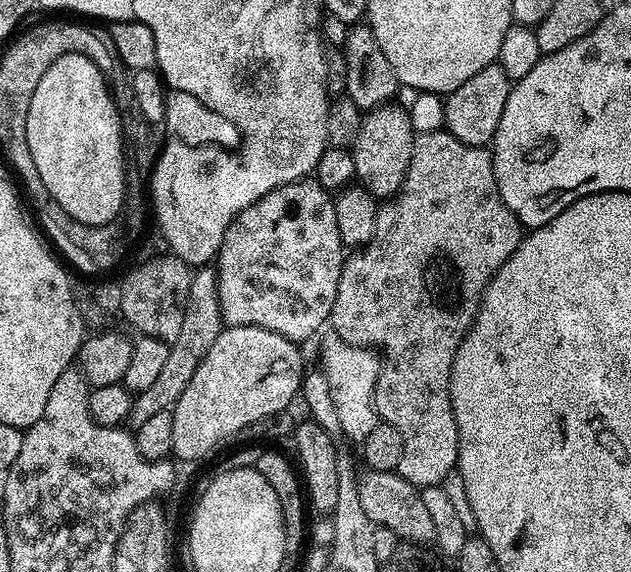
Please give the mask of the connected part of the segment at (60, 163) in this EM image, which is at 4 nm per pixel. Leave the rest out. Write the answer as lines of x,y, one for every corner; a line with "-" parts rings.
82,53
62,54
46,74
42,74
30,98
30,114
26,114
26,142
30,146
30,158
34,158
34,166
38,166
42,184
47,186
66,214
96,227
111,224
117,219
115,216
122,212
126,201
126,141
109,81
90,58

